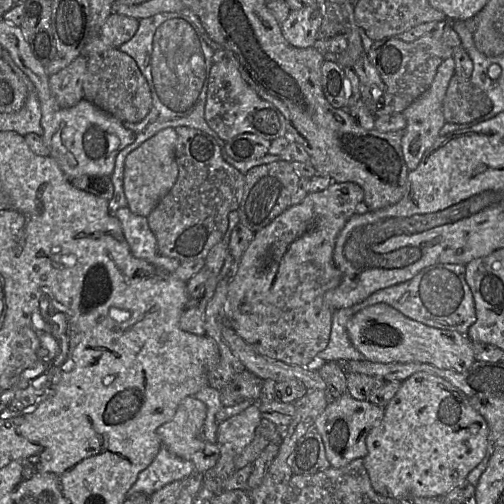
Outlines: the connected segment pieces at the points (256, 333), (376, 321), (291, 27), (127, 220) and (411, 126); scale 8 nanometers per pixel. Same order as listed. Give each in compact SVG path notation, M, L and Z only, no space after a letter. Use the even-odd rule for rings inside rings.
M332 182L322 191L308 193L300 203L290 205L271 223L254 233L228 282L224 318L258 354L289 365L313 369L316 355L329 342L334 311L326 304L324 295L341 281L341 273L333 259L335 242L363 199L364 191L358 184Z
M386 303L369 305L347 323L348 336L366 360L375 363L426 363L439 369L466 371L476 360L472 341L457 331L427 326Z
M322 2L291 10L281 24L284 38L296 48L313 47L322 23Z
M127 206L119 208L114 213L121 224L131 253L136 258L144 259L159 268L174 273L181 262L158 253L157 240L149 228L147 218L134 214Z
M453 57L444 60L438 67L437 73L429 89L409 105L403 112L406 119L406 127L401 140L404 160L409 170L418 167L424 153L440 136L440 129L446 123L443 114L443 100L449 82L455 74L455 61Z

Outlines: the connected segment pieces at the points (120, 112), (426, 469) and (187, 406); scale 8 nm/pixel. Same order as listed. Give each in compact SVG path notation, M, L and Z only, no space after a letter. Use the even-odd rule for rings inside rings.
M86 36L82 55L87 59L83 78L84 99L121 122L142 121L151 110L152 96L147 80L135 60L118 48L107 45L100 36Z
M417 372L405 379L384 408L381 423L366 437L367 455L363 463L373 489L394 499L444 497L467 480L468 474L484 459L488 447L486 420L469 403L469 398L447 380L427 372Z
M187 396L179 404L173 418L157 429L162 447L172 454L194 464L195 471L204 474L215 466L219 459L219 445L204 439L203 431L206 418L206 405L191 396Z

